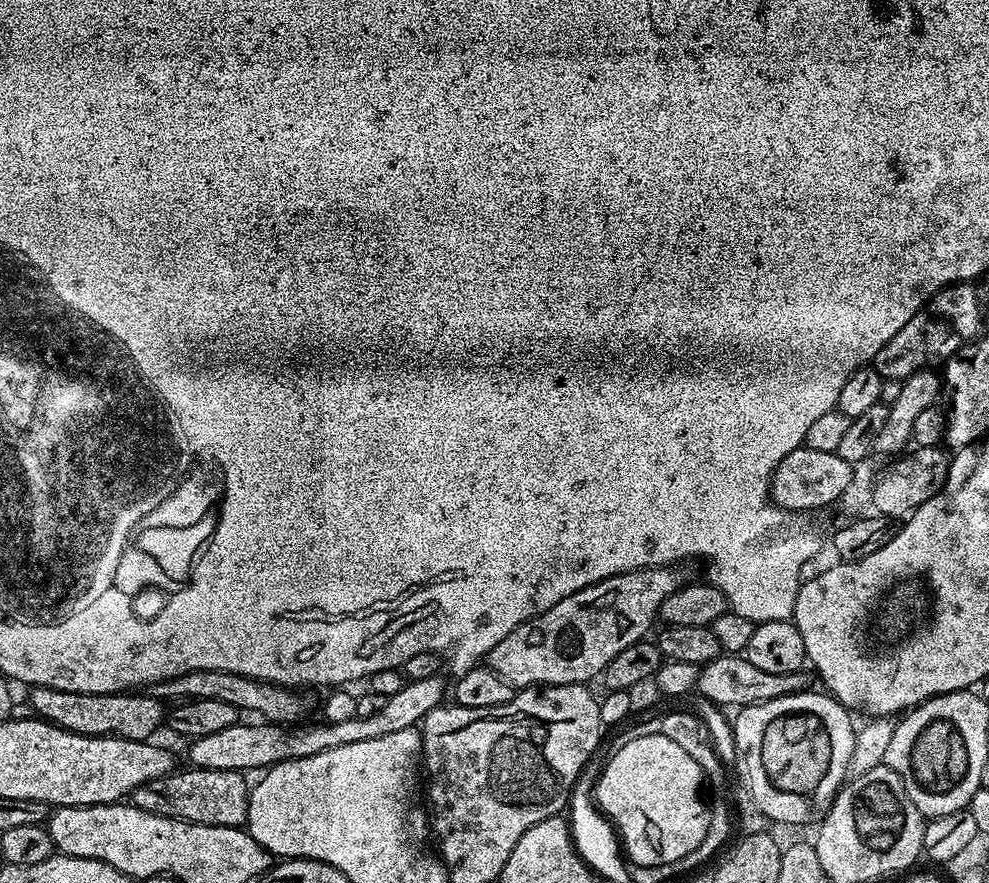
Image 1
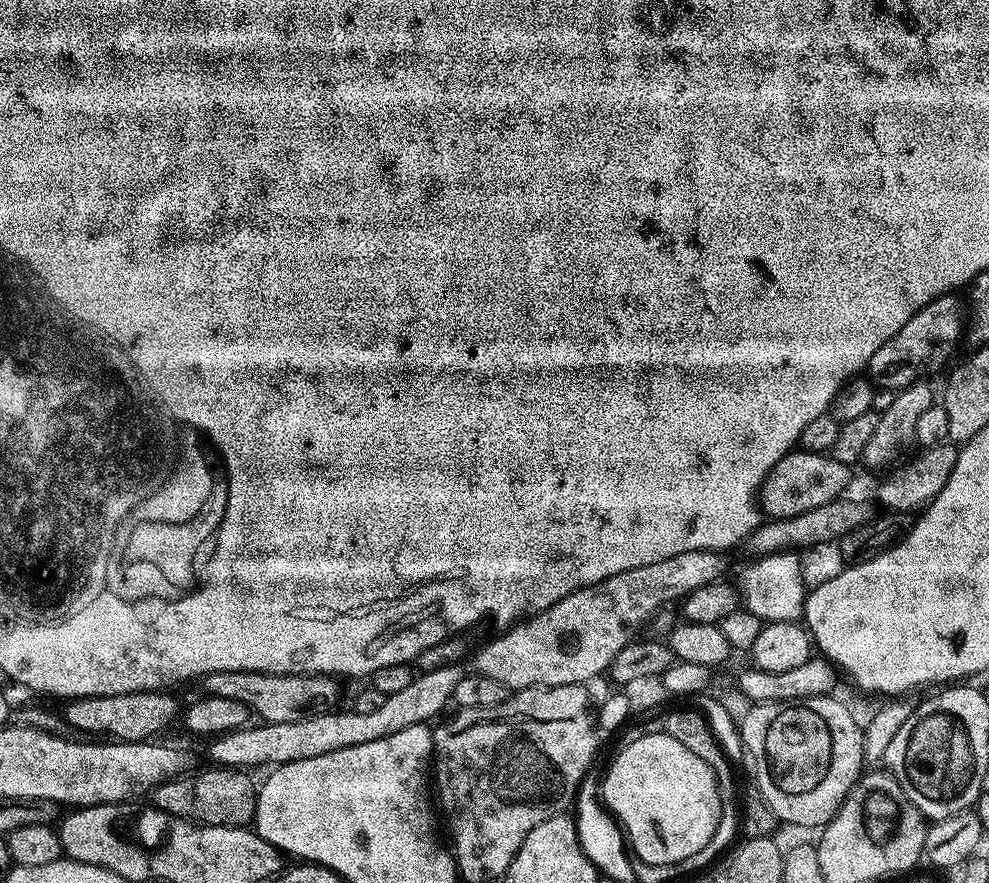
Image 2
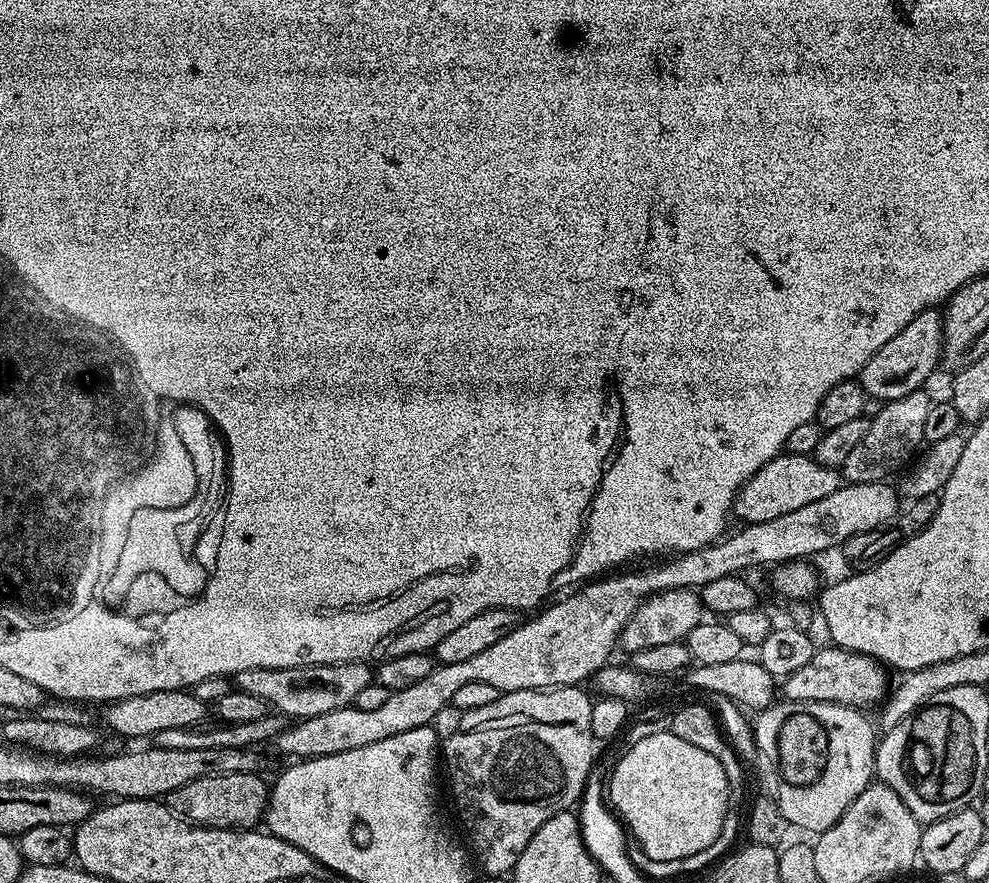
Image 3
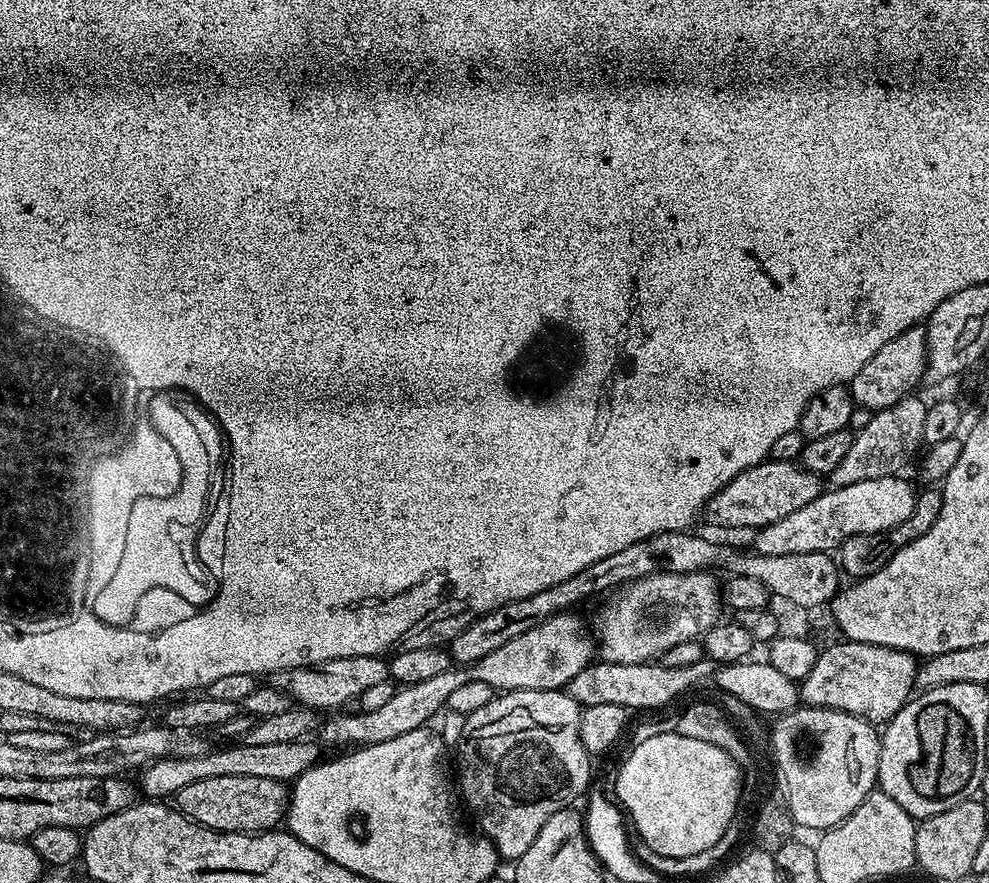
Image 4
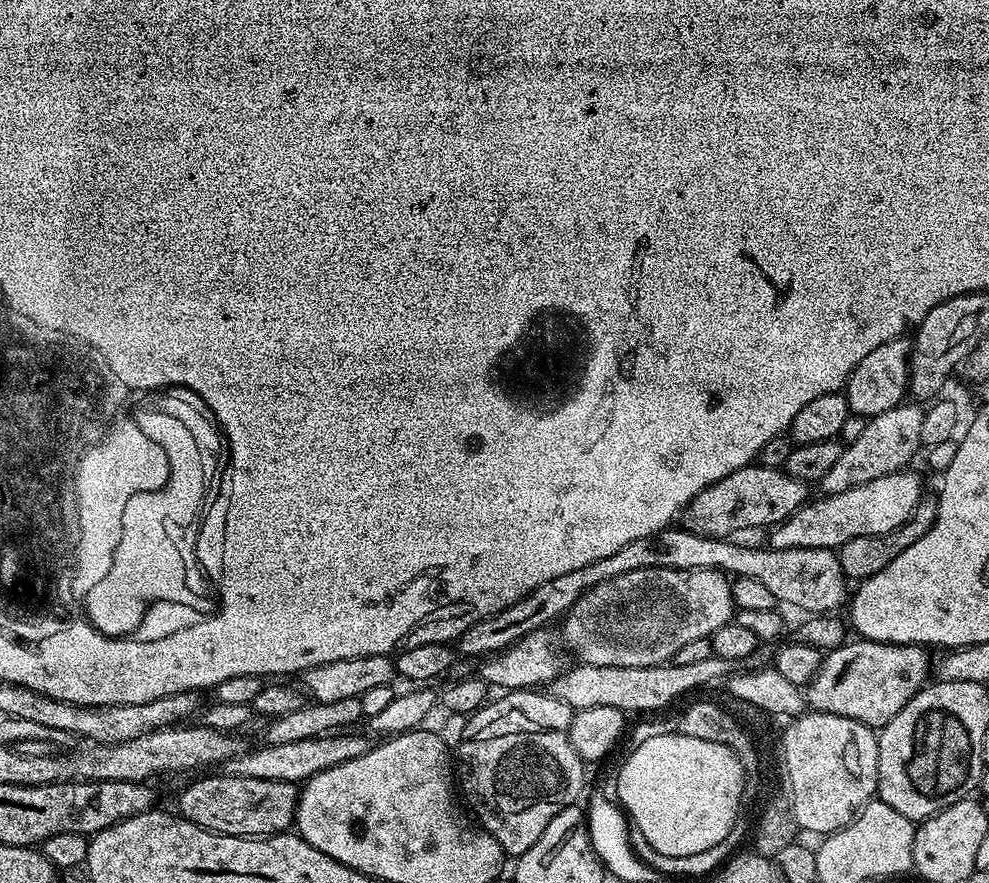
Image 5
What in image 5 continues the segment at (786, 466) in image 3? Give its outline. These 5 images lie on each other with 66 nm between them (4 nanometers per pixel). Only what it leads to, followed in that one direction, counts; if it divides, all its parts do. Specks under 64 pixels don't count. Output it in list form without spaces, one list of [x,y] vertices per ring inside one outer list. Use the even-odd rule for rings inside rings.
[[[753,462],[747,468],[734,470],[718,482],[706,486],[684,508],[682,527],[698,536],[732,538],[743,528],[771,529],[803,508],[809,489],[801,480],[794,480],[779,468],[765,468]]]

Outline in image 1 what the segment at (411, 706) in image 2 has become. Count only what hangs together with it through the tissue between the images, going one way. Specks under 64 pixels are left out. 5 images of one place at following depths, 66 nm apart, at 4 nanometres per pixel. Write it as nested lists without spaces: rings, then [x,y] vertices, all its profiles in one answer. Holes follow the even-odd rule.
[[[434,675],[431,676],[430,678],[422,678],[421,680],[409,680],[405,682],[401,686],[401,689],[398,690],[396,694],[388,697],[386,706],[382,706],[382,710],[378,710],[378,714],[370,714],[370,718],[362,718],[361,716],[355,715],[346,721],[327,721],[327,722],[321,722],[322,724],[308,724],[305,726],[305,728],[298,728],[302,726],[292,726],[289,727],[287,730],[282,730],[281,725],[274,724],[271,722],[256,722],[260,724],[244,724],[245,722],[237,722],[234,726],[226,726],[226,730],[218,730],[218,734],[206,734],[205,736],[195,737],[195,739],[193,739],[191,743],[189,743],[192,745],[190,745],[188,748],[187,763],[194,768],[213,768],[214,770],[234,770],[235,772],[247,773],[249,771],[248,768],[260,768],[259,770],[264,770],[273,764],[280,763],[281,760],[297,760],[298,758],[310,758],[310,754],[322,754],[326,750],[334,750],[338,746],[346,746],[350,742],[366,742],[370,738],[382,738],[386,734],[395,734],[397,730],[416,728],[417,725],[419,725],[421,721],[423,721],[424,716],[426,714],[430,714],[430,710],[439,708],[442,701],[445,699],[444,684],[442,681],[440,681],[440,679],[441,677],[439,675]]]

